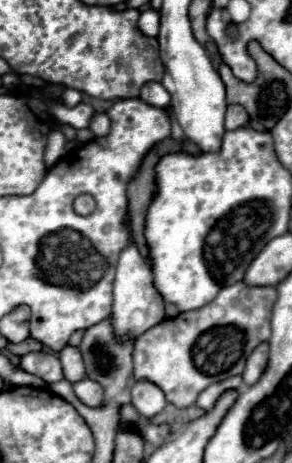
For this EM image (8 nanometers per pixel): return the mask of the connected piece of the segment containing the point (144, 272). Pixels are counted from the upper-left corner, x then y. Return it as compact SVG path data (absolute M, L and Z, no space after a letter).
M131 242L121 254L117 264L117 274L113 282L113 304L111 304L111 324L119 342L129 342L139 338L151 326L165 320L165 302L163 296L155 290L153 274L147 260L139 254L137 246Z

